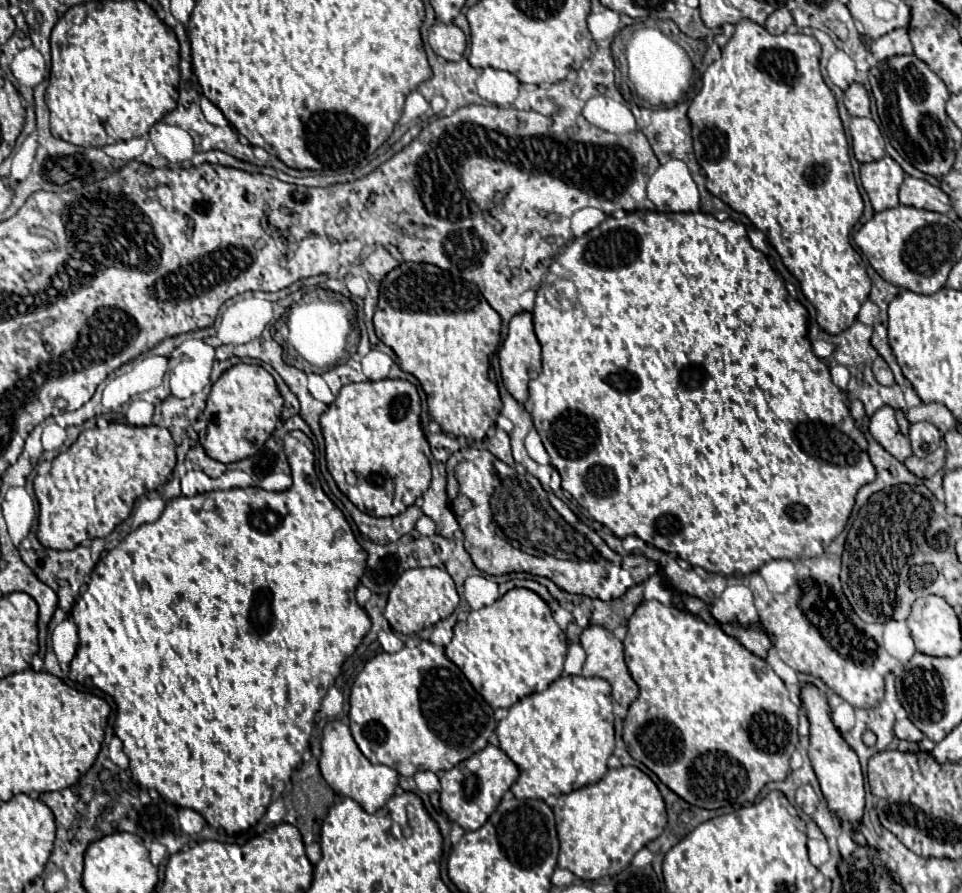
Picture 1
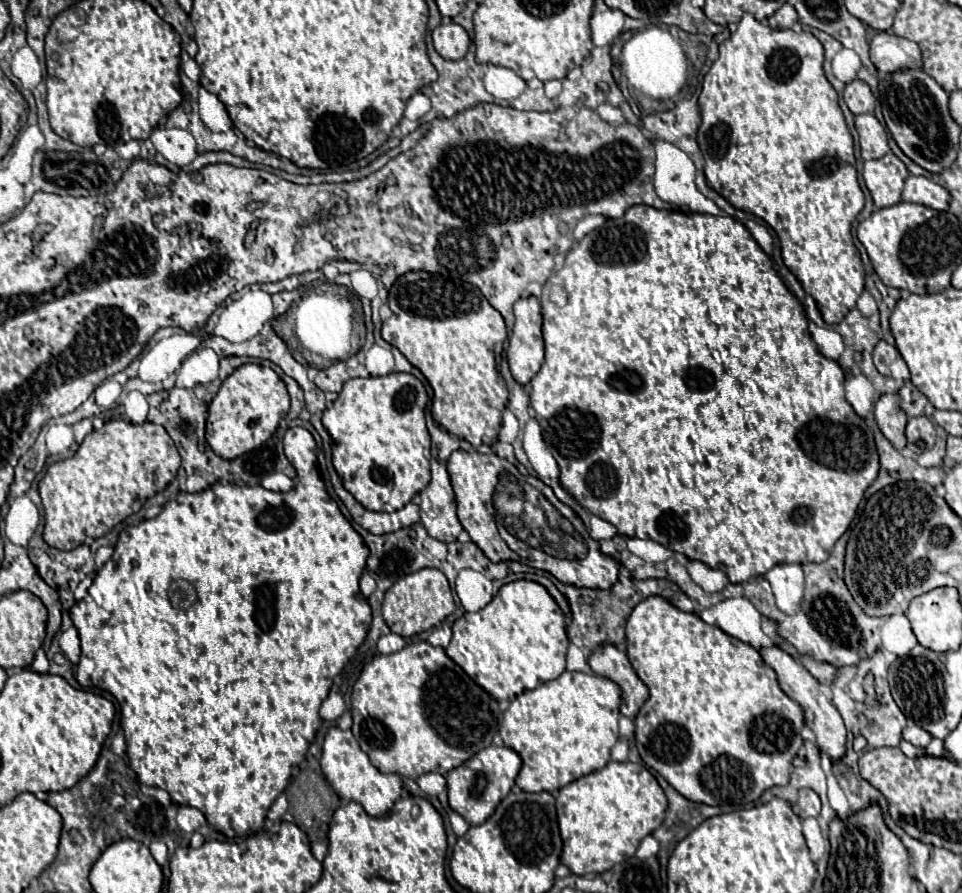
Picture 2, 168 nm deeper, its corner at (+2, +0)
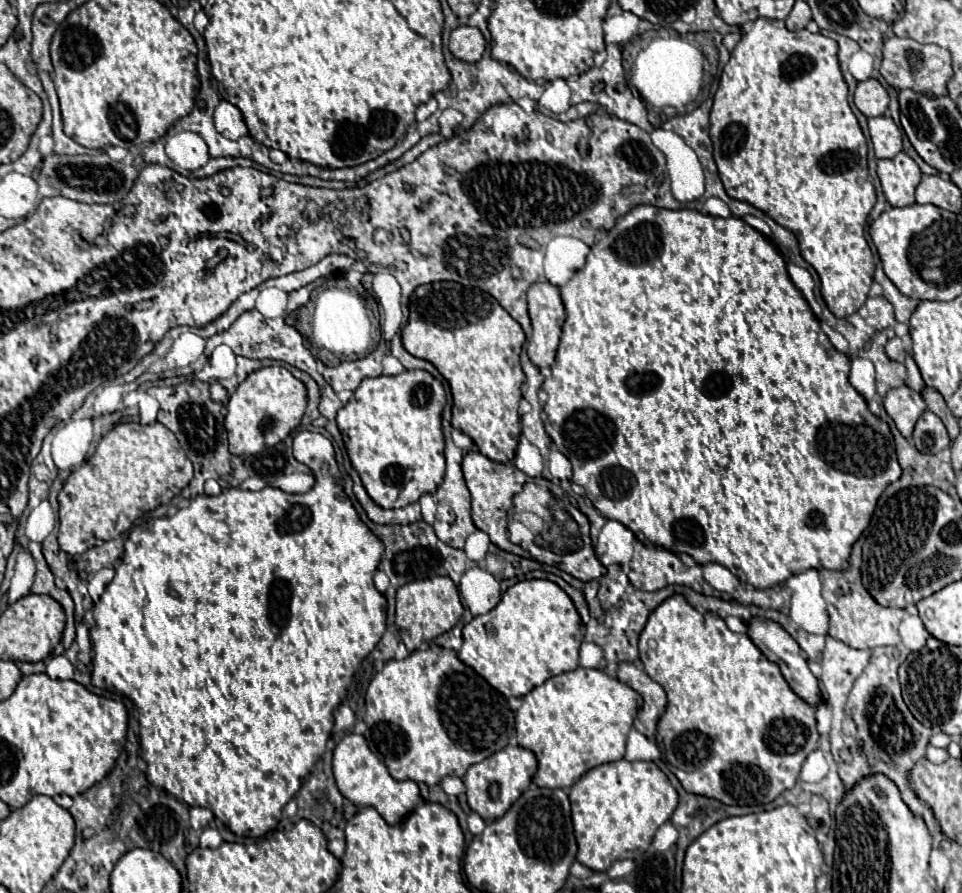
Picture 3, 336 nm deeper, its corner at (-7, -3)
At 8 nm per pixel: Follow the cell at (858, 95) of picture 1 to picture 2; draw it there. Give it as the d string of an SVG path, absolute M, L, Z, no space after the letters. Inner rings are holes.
M863 80L849 82L845 86L843 100L853 114L867 114L867 112L875 110L875 96L873 96L869 84Z

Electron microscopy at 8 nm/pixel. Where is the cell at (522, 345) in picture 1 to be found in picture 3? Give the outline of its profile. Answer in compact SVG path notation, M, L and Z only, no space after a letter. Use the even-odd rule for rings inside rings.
M548 281L534 283L528 289L528 313L532 321L532 337L528 341L528 357L540 371L554 363L560 329L564 323L564 305L558 287Z

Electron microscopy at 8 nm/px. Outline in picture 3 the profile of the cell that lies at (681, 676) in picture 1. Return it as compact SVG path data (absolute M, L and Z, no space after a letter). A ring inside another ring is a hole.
M672 595L668 597L662 605L658 605L650 617L646 627L640 633L640 641L638 641L638 649L640 649L640 661L646 669L646 673L658 683L662 685L662 689L668 695L668 705L664 715L658 721L656 727L656 745L660 749L660 759L674 767L672 773L678 777L678 781L682 783L684 789L688 789L688 793L696 793L696 795L704 795L704 797L712 797L724 805L766 805L772 803L782 791L792 789L796 785L800 767L804 763L804 759L808 757L808 753L812 753L818 745L818 731L816 731L816 719L814 719L814 707L810 707L808 703L804 703L784 681L780 669L776 663L770 663L760 649L752 643L752 639L746 633L734 633L728 629L728 625L724 623L724 619L716 617L712 619L708 613L702 615L696 609L692 609L688 605L688 601L682 595Z

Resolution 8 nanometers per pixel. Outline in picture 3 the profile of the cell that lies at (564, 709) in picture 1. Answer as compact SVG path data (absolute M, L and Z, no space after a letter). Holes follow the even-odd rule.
M578 667L574 671L550 677L544 685L534 687L528 695L522 697L522 707L516 711L516 739L518 745L530 749L538 759L538 771L534 775L534 783L538 787L572 787L584 773L590 769L612 763L624 757L624 745L628 731L632 727L640 695L618 681L616 677L606 675L600 669L584 669Z

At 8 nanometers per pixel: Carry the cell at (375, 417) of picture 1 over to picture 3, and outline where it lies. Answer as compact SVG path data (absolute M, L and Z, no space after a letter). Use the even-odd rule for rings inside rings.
M404 371L400 375L380 375L364 379L354 391L354 397L338 411L336 423L344 437L344 445L352 467L362 479L364 489L372 501L382 509L406 507L416 503L424 493L434 493L444 477L444 435L442 435L442 409L446 393L438 379L428 371Z

